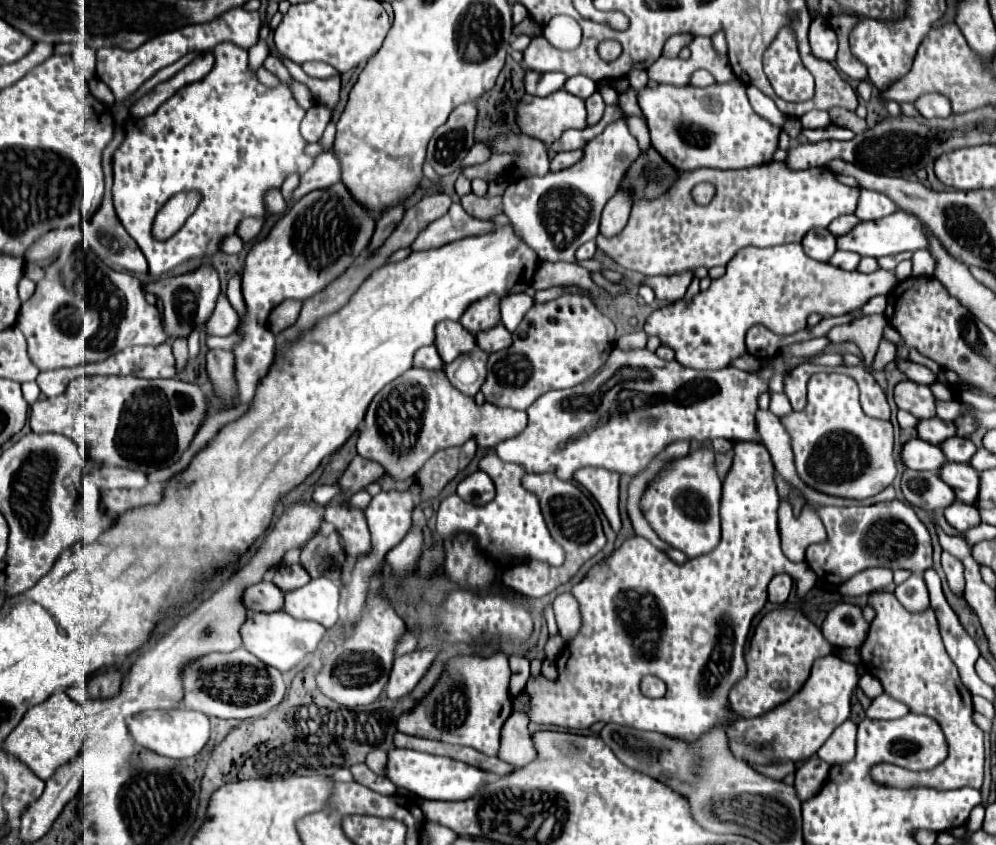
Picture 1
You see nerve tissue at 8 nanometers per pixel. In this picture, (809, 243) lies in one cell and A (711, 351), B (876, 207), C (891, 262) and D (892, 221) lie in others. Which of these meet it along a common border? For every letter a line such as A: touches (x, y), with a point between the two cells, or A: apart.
A: touches (810, 256)
B: apart
C: apart
D: touches (836, 243)

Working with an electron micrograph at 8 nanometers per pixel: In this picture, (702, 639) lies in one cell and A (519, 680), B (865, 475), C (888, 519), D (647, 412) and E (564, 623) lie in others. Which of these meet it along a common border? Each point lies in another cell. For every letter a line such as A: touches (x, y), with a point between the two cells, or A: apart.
A: touches (522, 689)
B: touches (798, 474)
C: touches (814, 543)
D: touches (756, 432)
E: touches (579, 613)

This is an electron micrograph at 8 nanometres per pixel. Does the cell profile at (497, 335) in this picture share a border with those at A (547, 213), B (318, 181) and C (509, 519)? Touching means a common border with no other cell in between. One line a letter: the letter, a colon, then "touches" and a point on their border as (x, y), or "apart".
A: apart
B: apart
C: apart

